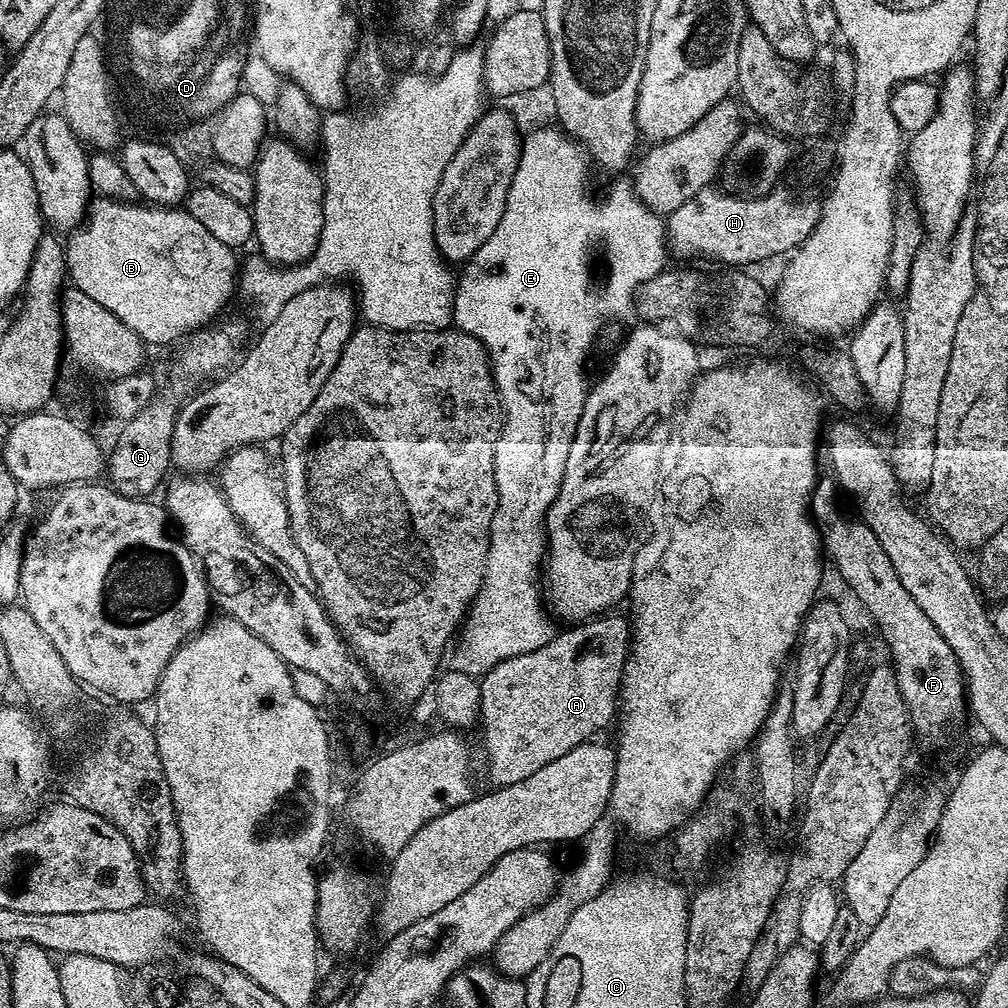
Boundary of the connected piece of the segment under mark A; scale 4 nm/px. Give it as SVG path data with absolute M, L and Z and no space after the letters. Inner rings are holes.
M604 614L575 626L569 632L553 635L552 640L533 652L506 658L498 662L489 672L479 677L480 718L484 748L488 756L488 780L497 788L518 784L595 737L610 720L615 719L619 698L620 679L624 677L624 663L630 651L630 624L620 616Z

